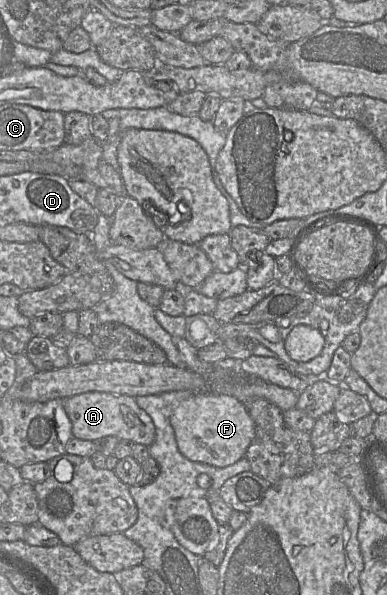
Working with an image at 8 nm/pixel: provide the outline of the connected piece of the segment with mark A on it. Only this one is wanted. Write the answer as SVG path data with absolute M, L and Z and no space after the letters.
M92 391L63 399L63 407L72 423L73 437L96 441L105 436L150 446L156 437L151 417L136 402L135 397Z

